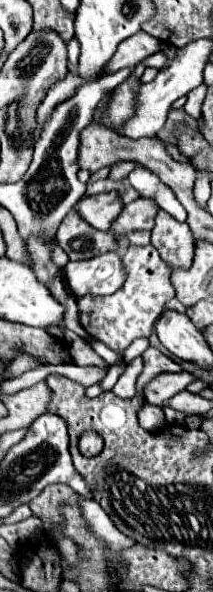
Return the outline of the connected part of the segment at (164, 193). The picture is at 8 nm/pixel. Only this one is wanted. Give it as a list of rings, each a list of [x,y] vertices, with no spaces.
[[[136,167],[136,169],[128,175],[128,179],[130,179],[132,187],[134,187],[142,197],[150,197],[150,195],[152,195],[166,213],[170,213],[171,216],[180,222],[186,221],[188,217],[186,209],[178,203],[178,199],[174,197],[172,189],[168,189],[154,173],[146,171],[144,167]]]

